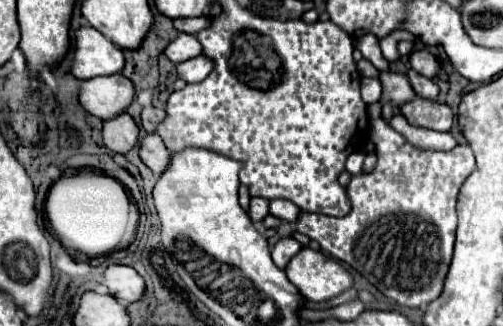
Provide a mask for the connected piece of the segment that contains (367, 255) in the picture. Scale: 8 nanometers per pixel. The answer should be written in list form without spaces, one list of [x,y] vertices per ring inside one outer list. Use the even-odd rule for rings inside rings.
[[[382,118],[370,122],[370,138],[376,146],[376,156],[378,156],[378,164],[372,172],[363,172],[366,156],[364,152],[355,151],[346,160],[346,170],[352,172],[352,180],[348,184],[352,212],[342,218],[302,212],[296,222],[296,228],[300,234],[306,234],[310,240],[320,242],[322,250],[334,256],[336,260],[356,268],[384,296],[408,308],[422,308],[442,292],[442,282],[446,278],[452,260],[452,248],[456,238],[456,224],[458,224],[456,194],[462,182],[474,172],[476,160],[470,146],[456,146],[448,152],[414,148],[402,134],[390,128]]]

